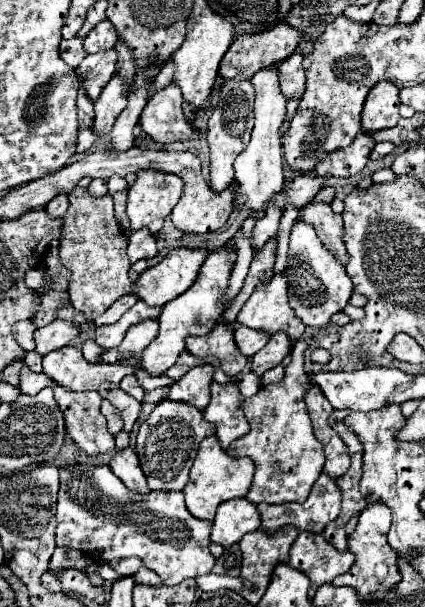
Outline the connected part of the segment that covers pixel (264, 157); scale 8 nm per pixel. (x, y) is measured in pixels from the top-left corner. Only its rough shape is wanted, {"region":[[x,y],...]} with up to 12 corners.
{"region":[[278,63],[252,75],[254,131],[236,157],[236,197],[260,249],[282,217],[272,195],[284,187],[280,127],[286,97]]}

